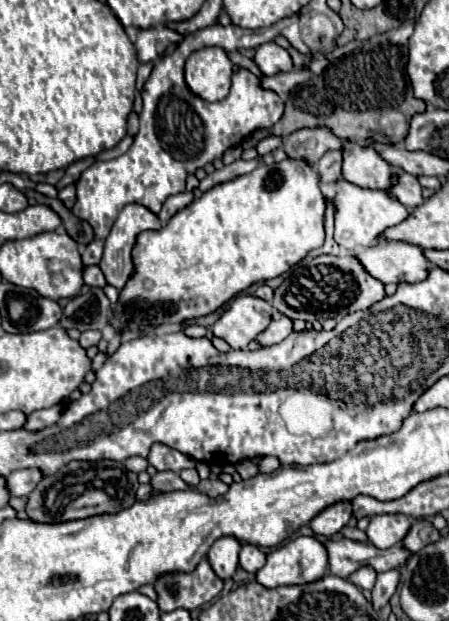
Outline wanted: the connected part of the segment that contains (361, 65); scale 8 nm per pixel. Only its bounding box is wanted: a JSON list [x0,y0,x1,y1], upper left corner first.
[272,25,426,143]

